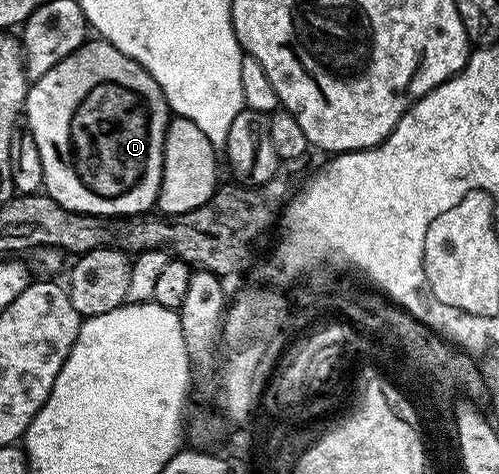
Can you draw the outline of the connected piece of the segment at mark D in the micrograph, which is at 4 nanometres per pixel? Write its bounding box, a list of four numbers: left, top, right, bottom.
[24,38,171,218]

